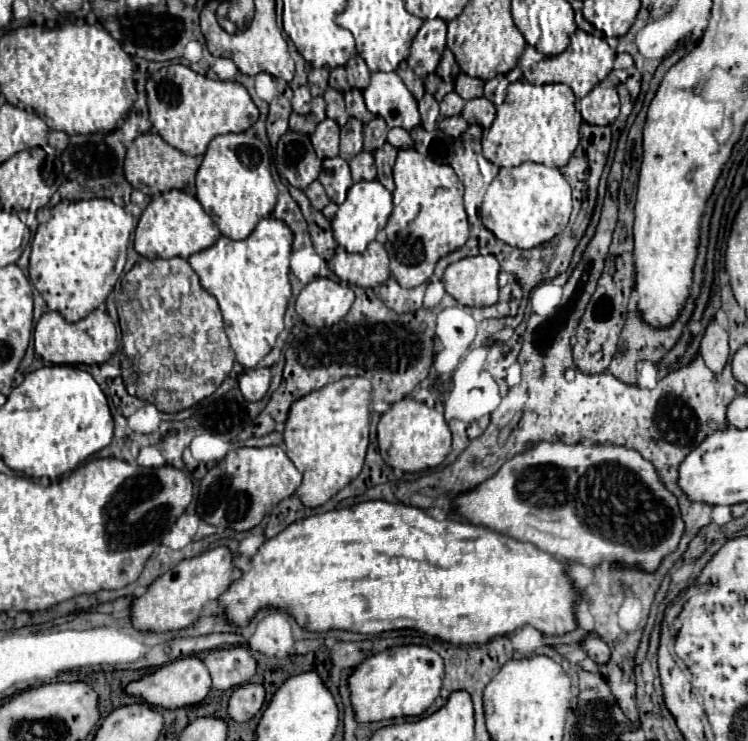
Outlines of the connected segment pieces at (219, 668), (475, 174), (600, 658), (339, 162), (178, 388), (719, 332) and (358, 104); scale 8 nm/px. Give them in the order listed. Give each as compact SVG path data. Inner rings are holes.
M246 647L212 649L204 659L214 689L230 689L250 681L256 673L256 659Z
M470 125L463 135L455 139L452 163L449 163L464 186L464 205L472 221L478 217L480 203L484 199L488 185L499 172L499 167L483 156L480 140L478 145L476 143L474 146L478 150L478 155L470 150L474 135L482 135L480 125Z
M590 633L590 635L584 639L582 647L584 647L584 651L588 653L588 657L594 659L598 665L604 667L604 665L610 661L610 649L608 649L608 645L606 645L596 633Z
M342 157L324 159L318 181L324 185L330 201L334 201L338 205L344 203L346 191L352 187L352 177L350 177L348 161L342 159Z
M140 257L136 261L136 265L122 277L122 291L120 291L120 297L116 301L116 307L118 307L118 315L120 315L120 329L122 329L122 349L118 353L120 355L120 369L122 369L122 379L124 379L126 391L130 395L134 395L134 397L138 397L142 401L152 403L162 413L178 413L178 411L188 409L188 407L200 403L202 399L210 397L224 383L224 379L230 375L230 371L234 367L234 361L236 361L236 355L230 349L230 341L228 341L226 331L224 331L224 321L222 321L222 313L220 313L218 301L200 285L198 275L194 273L194 269L190 267L190 263L186 259L180 259L180 257L172 257L172 259L144 259L144 257Z
M712 321L710 327L706 329L706 335L700 343L700 355L706 363L706 367L716 375L720 375L728 363L728 355L730 355L728 333L716 321Z
M352 89L352 97L354 97L354 101L352 101L352 105L350 105L348 113L350 113L352 117L360 119L362 123L368 123L368 121L372 119L372 113L370 113L370 111L366 109L366 105L364 105L362 91L360 91L360 89Z

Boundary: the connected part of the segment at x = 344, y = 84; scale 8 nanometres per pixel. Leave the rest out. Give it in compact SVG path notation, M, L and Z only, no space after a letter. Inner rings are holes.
M336 67L336 69L330 71L330 87L338 89L338 91L348 91L348 89L350 89L350 85L348 85L348 81L346 81L346 71L344 71L344 67Z

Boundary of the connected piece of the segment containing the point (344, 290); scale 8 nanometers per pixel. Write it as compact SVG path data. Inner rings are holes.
M318 277L300 291L296 299L296 313L310 327L332 327L348 313L354 297L356 295L350 287Z

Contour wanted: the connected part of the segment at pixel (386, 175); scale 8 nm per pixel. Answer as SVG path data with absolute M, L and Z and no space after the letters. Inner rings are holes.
M384 143L380 149L374 151L374 159L378 165L378 181L388 189L394 191L394 181L392 181L392 167L396 161L398 149L392 147L390 143Z

